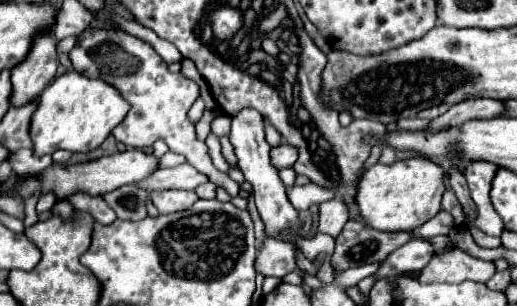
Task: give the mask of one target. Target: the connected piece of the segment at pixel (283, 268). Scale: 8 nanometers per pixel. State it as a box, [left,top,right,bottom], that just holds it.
[256,239,296,277]

